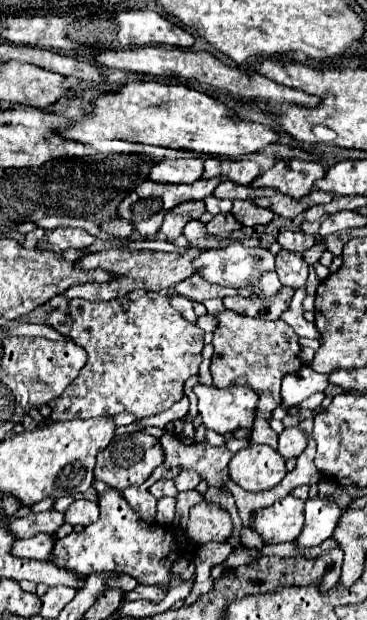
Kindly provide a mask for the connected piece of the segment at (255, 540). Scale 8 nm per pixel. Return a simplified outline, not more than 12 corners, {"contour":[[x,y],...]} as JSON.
{"contour":[[243,528],[241,544],[261,549],[266,543],[252,529]]}

